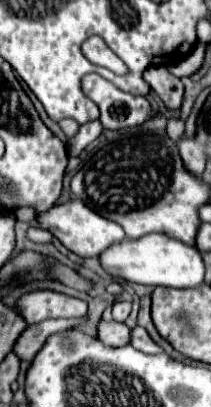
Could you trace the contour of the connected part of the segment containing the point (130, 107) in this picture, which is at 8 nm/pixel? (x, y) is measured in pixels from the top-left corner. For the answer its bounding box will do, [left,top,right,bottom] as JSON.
[82,81,156,131]

